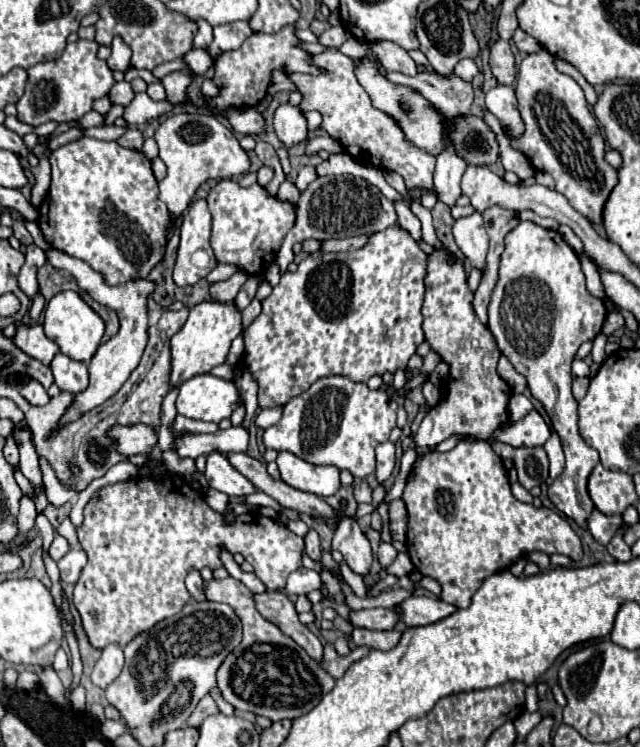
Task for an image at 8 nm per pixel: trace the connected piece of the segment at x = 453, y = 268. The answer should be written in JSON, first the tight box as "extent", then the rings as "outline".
{"extent":[414,248,510,456],"outline":[[[436,248],[428,254],[424,284],[426,294],[422,304],[422,330],[430,350],[434,350],[442,362],[450,366],[450,372],[442,380],[442,400],[424,416],[414,436],[418,456],[424,456],[428,448],[434,448],[454,434],[474,434],[488,440],[496,428],[508,422],[510,400],[510,386],[498,376],[498,360],[502,354],[496,348],[496,340],[490,330],[474,314],[474,294],[468,288],[468,276],[462,260],[458,260],[446,248]]]}

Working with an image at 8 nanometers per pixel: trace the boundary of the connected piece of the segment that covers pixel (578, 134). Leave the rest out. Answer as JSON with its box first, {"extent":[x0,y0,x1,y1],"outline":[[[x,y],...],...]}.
{"extent":[510,50,616,222],"outline":[[[540,50],[522,60],[518,68],[516,98],[526,132],[518,140],[510,140],[510,144],[526,154],[536,170],[554,176],[556,192],[564,194],[572,208],[590,222],[602,222],[600,212],[608,192],[616,184],[616,170],[604,162],[604,138],[584,100],[582,88],[556,68],[550,52]]]}

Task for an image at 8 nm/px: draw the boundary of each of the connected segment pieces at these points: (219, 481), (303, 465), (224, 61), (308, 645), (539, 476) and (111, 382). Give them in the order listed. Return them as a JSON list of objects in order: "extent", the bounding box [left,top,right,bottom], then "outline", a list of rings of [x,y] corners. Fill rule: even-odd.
[{"extent":[206,452,254,504],"outline":[[[210,452],[206,456],[206,480],[210,484],[210,488],[216,488],[228,496],[234,496],[230,502],[232,504],[244,504],[246,496],[254,492],[254,486],[248,478],[244,478],[230,462],[224,454],[220,452]],[[246,494],[246,496],[240,496]]]},{"extent":[276,452,340,498],"outline":[[[278,452],[276,464],[278,464],[282,480],[296,490],[304,490],[304,492],[326,498],[326,496],[332,496],[340,488],[338,468],[314,466],[300,460],[298,456],[290,452]]]},{"extent":[204,26,326,118],"outline":[[[284,26],[278,34],[252,34],[244,40],[244,44],[236,50],[222,52],[214,60],[214,76],[212,82],[218,88],[218,94],[214,98],[204,96],[206,100],[206,110],[214,116],[226,118],[226,112],[232,108],[254,108],[260,104],[266,94],[268,86],[272,84],[272,72],[280,70],[284,74],[322,74],[326,72],[324,68],[318,68],[312,64],[312,54],[302,50],[300,38],[296,36],[294,26]]]},{"extent":[254,590,322,660],"outline":[[[266,590],[262,594],[254,594],[254,602],[258,612],[272,624],[276,624],[286,636],[290,636],[298,646],[302,646],[310,658],[320,660],[322,642],[298,620],[294,604],[288,600],[284,592]]]},{"extent":[492,444,548,490],"outline":[[[492,444],[494,452],[502,460],[512,460],[518,470],[518,482],[530,490],[540,486],[548,478],[548,456],[542,446],[536,448],[512,448],[508,444]]]},{"extent":[46,248,154,434],"outline":[[[48,248],[46,250],[46,258],[48,262],[54,266],[54,268],[60,268],[60,270],[68,270],[78,286],[82,290],[86,290],[96,302],[100,304],[106,304],[110,306],[112,310],[118,312],[118,318],[120,318],[120,330],[114,338],[110,338],[106,344],[102,344],[98,348],[98,352],[94,354],[92,362],[88,364],[88,376],[90,376],[90,382],[88,382],[88,388],[84,388],[82,392],[78,392],[72,400],[72,404],[66,408],[66,412],[62,414],[62,418],[58,420],[58,426],[54,428],[52,434],[56,434],[60,428],[68,426],[70,422],[74,420],[80,420],[86,412],[94,410],[96,406],[104,404],[108,398],[112,398],[120,386],[128,380],[130,372],[136,368],[136,364],[140,362],[142,358],[142,352],[144,352],[144,346],[148,342],[148,310],[146,310],[146,296],[154,290],[154,284],[148,282],[148,280],[132,280],[128,284],[122,284],[122,286],[106,286],[104,284],[104,278],[94,272],[84,260],[78,260],[78,258],[70,258],[68,254],[60,252],[60,250],[54,250],[54,248]]]}]

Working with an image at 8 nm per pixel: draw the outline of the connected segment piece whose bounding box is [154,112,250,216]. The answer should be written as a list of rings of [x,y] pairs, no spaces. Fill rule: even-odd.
[[[174,114],[156,128],[154,140],[160,148],[158,156],[168,168],[168,176],[160,182],[160,200],[168,204],[168,210],[174,216],[180,216],[186,210],[194,192],[204,180],[242,176],[250,170],[250,160],[240,148],[236,136],[210,114]]]

